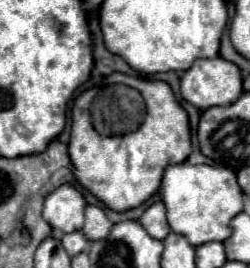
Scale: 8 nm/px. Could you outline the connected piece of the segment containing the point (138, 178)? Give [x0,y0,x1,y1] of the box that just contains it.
[69,73,191,211]

